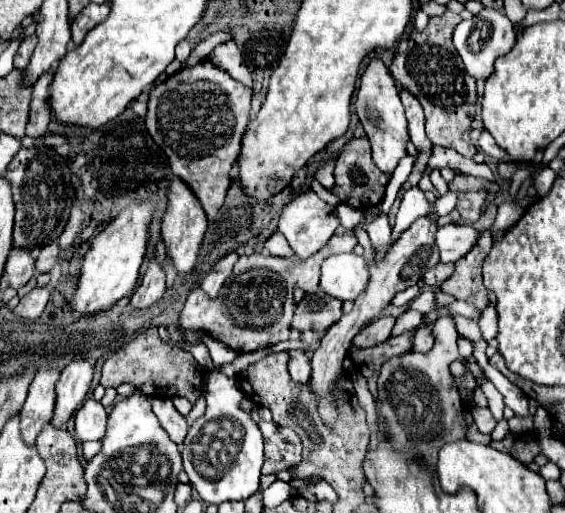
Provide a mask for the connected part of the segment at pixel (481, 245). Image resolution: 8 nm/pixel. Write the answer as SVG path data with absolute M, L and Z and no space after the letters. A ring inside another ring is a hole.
M489 230L481 232L473 250L469 250L469 254L455 262L455 272L449 280L441 284L441 292L451 294L457 300L465 300L473 304L479 312L483 312L489 306L489 296L481 282L481 264L489 254L491 244L493 240Z

